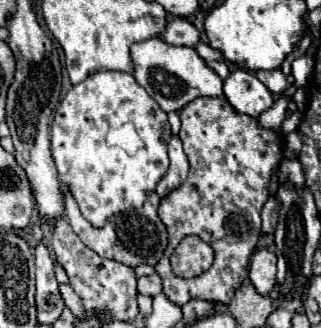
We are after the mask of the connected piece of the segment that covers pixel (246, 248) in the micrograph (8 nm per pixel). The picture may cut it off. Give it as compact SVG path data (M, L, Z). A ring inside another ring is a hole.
M198 98L190 104L186 104L186 108L180 110L180 120L182 120L180 140L184 144L184 154L188 156L188 162L190 162L190 172L188 172L188 178L178 188L174 188L170 194L166 194L160 200L158 216L168 230L168 246L166 246L162 258L158 260L158 264L154 266L154 270L160 274L160 278L164 282L166 298L170 302L174 302L176 306L184 306L190 300L190 296L202 296L204 300L228 304L234 298L234 292L240 288L240 284L248 278L248 262L256 250L256 244L258 244L258 238L262 232L260 230L260 210L268 198L268 180L270 180L272 170L276 168L278 160L282 158L280 130L260 128L252 116L234 112L234 108L228 102L224 102L222 98ZM188 234L200 236L206 244L210 244L214 248L216 256L214 256L214 264L208 272L204 272L196 278L184 280L184 278L178 278L172 274L170 254L174 252L178 242Z

